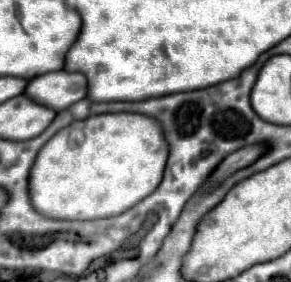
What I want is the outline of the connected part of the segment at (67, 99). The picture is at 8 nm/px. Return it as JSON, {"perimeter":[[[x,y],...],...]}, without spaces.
{"perimeter":[[[58,70],[32,78],[26,84],[24,94],[46,108],[60,112],[70,104],[86,98],[86,84],[82,74],[68,74],[64,70]]]}

